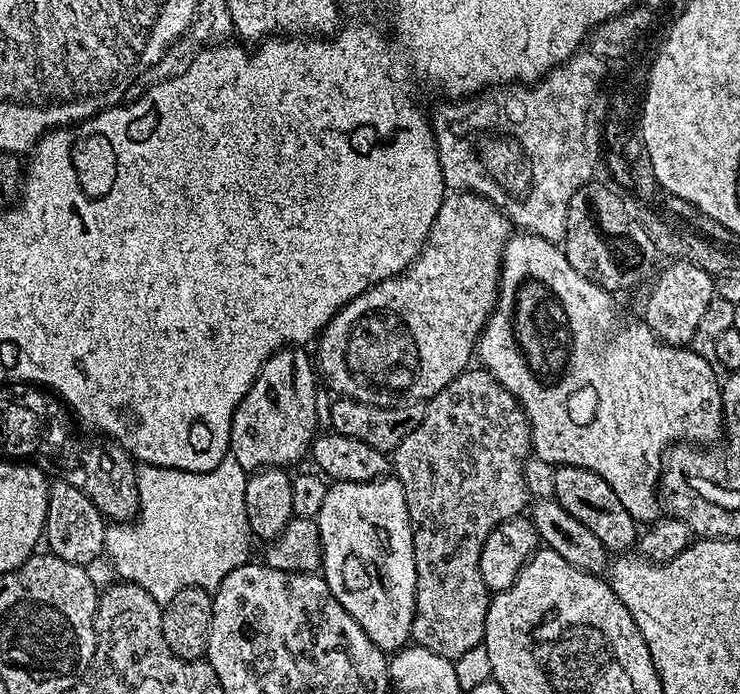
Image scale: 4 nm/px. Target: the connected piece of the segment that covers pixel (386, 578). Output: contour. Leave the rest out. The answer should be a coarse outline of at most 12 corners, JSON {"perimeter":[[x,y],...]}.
{"perimeter":[[399,480],[333,483],[314,518],[334,598],[386,654],[416,613]]}

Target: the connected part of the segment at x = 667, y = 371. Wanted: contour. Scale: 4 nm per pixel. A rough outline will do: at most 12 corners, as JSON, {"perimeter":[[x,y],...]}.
{"perimeter":[[513,235],[478,360],[637,522],[722,384]]}

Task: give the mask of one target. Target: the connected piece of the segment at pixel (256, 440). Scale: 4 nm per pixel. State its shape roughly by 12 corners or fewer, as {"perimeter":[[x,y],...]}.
{"perimeter":[[285,346],[236,407],[230,455],[245,472],[309,455],[314,360]]}

